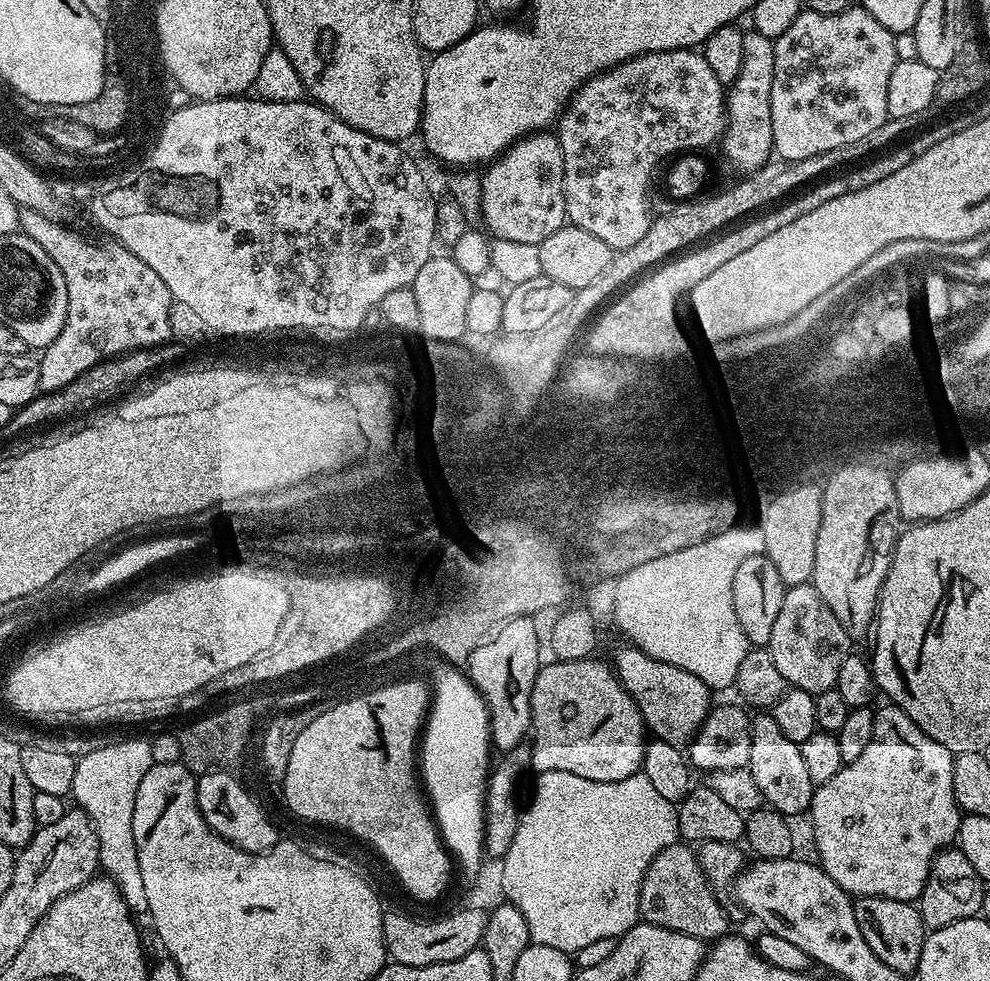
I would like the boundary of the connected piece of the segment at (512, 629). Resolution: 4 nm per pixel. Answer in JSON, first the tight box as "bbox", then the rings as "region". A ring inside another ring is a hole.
{"bbox":[466,615,542,753],"region":[[[531,615],[518,618],[503,628],[502,634],[494,638],[494,642],[479,647],[469,656],[466,665],[466,675],[472,685],[480,691],[480,696],[488,707],[488,726],[492,729],[491,743],[500,747],[501,753],[509,752],[514,746],[525,743],[532,727],[532,707],[530,698],[534,690],[536,676],[542,667],[540,660],[540,644],[542,648],[542,636],[536,633],[535,619]]]}

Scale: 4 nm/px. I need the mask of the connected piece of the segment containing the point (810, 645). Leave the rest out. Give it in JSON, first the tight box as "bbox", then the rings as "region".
{"bbox":[766,582,850,694],"region":[[[811,582],[793,584],[785,591],[770,642],[766,645],[785,685],[813,694],[831,693],[836,686],[838,666],[842,666],[842,658],[850,655],[848,644],[850,637],[847,630],[838,618],[834,618],[834,610],[826,606],[822,594],[818,594]]]}

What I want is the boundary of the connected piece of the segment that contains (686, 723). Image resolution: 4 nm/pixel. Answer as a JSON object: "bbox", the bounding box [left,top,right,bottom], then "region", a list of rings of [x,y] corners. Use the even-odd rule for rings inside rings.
{"bbox":[614,647,713,749],"region":[[[623,647],[616,652],[614,671],[620,685],[638,706],[645,729],[651,735],[653,732],[661,745],[687,749],[713,707],[713,693],[706,682],[702,682],[702,678],[694,678],[694,674],[678,670],[678,666],[670,666],[670,662],[658,662],[647,656],[641,648]]]}

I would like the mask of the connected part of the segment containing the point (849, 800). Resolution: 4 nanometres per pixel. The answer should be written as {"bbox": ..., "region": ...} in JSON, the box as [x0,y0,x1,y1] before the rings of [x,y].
{"bbox":[807,707,962,904],"region":[[[887,707],[875,709],[872,741],[861,756],[840,768],[834,778],[815,785],[807,815],[812,816],[815,859],[849,896],[894,898],[911,904],[919,901],[936,855],[955,841],[962,813],[954,798],[954,754],[927,736],[901,708]]]}

